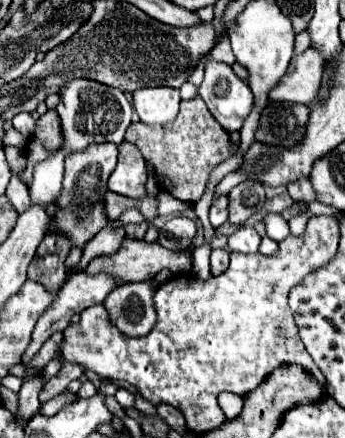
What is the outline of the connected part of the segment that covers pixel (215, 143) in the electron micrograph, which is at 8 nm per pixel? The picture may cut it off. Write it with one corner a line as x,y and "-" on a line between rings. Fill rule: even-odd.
199,95
191,101
181,101
181,111
169,125
149,127
141,121
131,123
125,141
133,143
143,153
145,161
153,165
157,183
175,199
185,203
197,203
207,189
211,171
239,151
239,145
235,145
229,133
213,119

